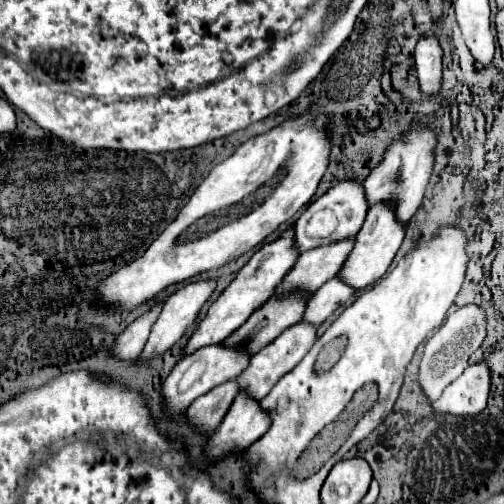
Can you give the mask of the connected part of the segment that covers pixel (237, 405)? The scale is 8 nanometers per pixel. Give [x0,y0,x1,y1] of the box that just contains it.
[206,390,270,458]

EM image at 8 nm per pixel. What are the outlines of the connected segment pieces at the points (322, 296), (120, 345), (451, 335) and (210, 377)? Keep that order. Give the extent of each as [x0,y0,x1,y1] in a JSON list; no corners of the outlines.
[[304,276,356,326],[112,302,164,360],[420,304,486,402],[162,342,250,416]]

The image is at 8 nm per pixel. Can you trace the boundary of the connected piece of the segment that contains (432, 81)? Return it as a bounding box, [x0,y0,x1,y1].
[414,34,442,96]

